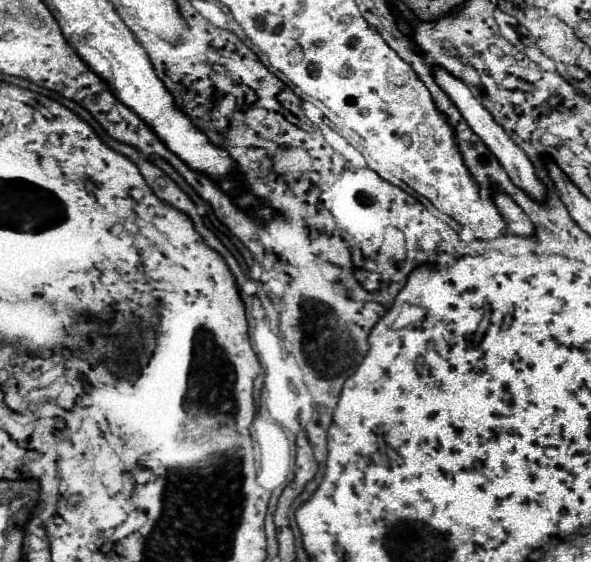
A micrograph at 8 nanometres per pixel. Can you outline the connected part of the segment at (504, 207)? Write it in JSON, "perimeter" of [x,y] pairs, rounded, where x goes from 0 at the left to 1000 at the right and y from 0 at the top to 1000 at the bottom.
{"perimeter":[[[841,343],[838,347],[838,365],[844,368],[861,411],[868,418],[878,418],[878,422],[898,422],[905,415],[905,400],[902,393],[885,379],[885,372],[868,361],[868,354],[854,343]]]}

